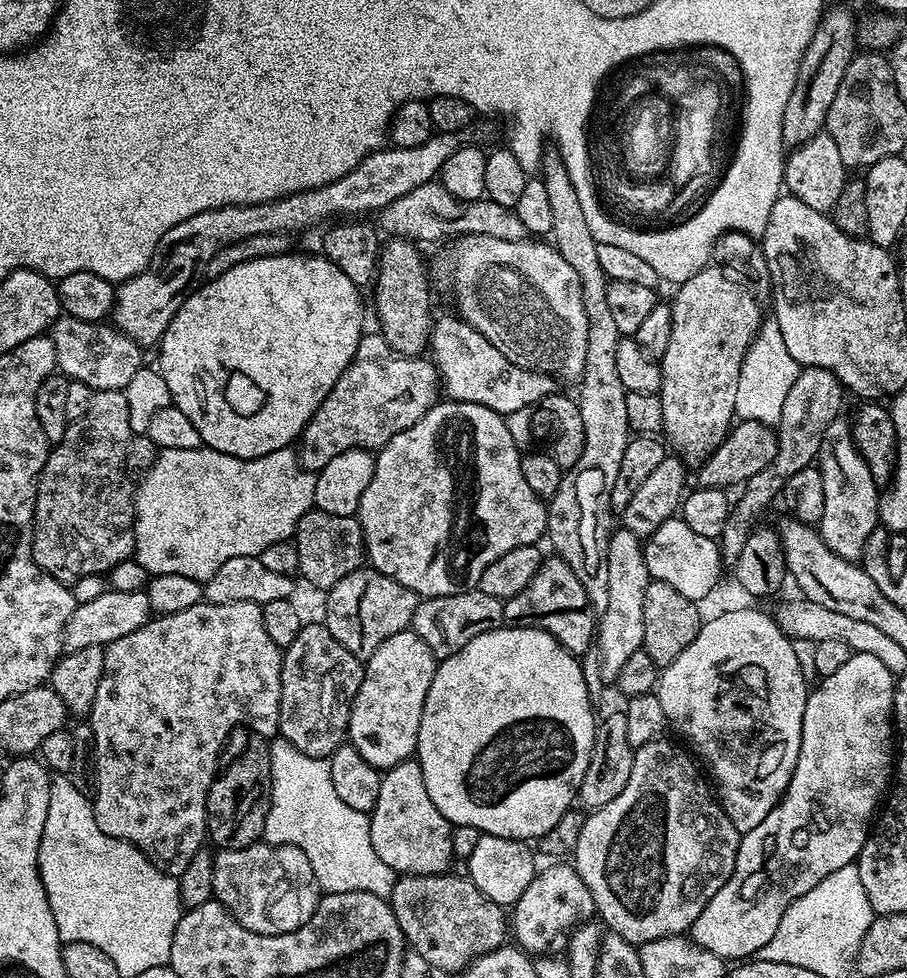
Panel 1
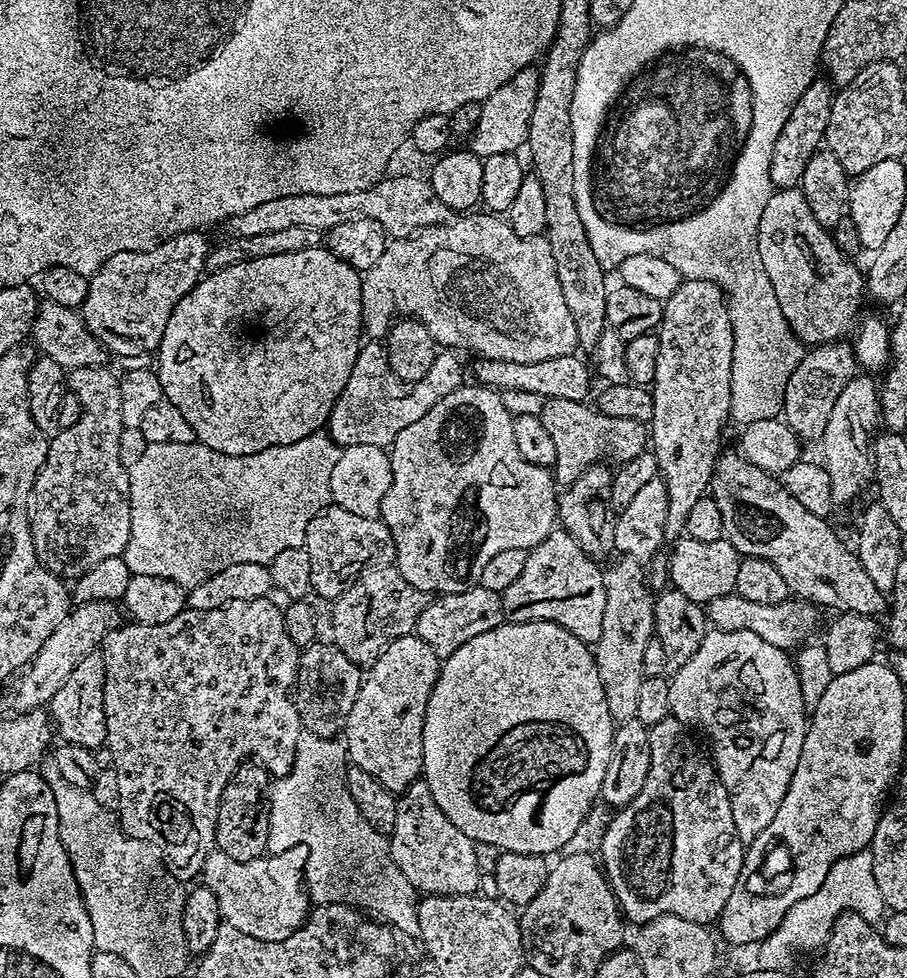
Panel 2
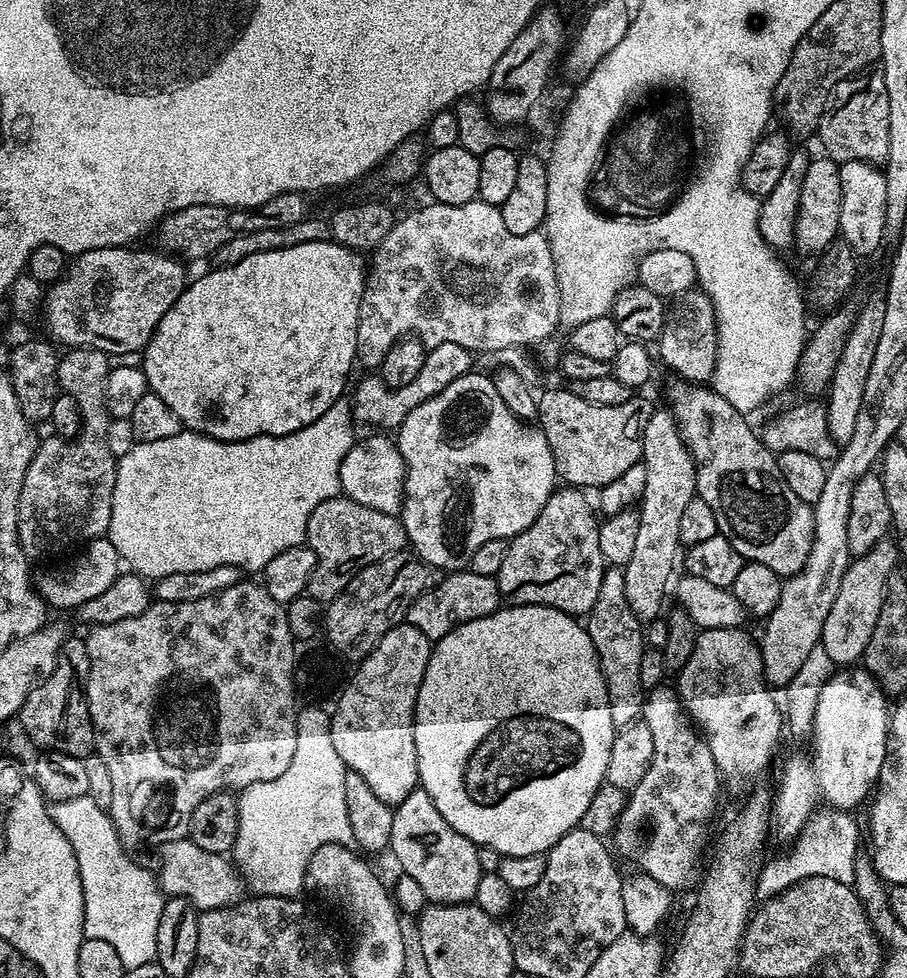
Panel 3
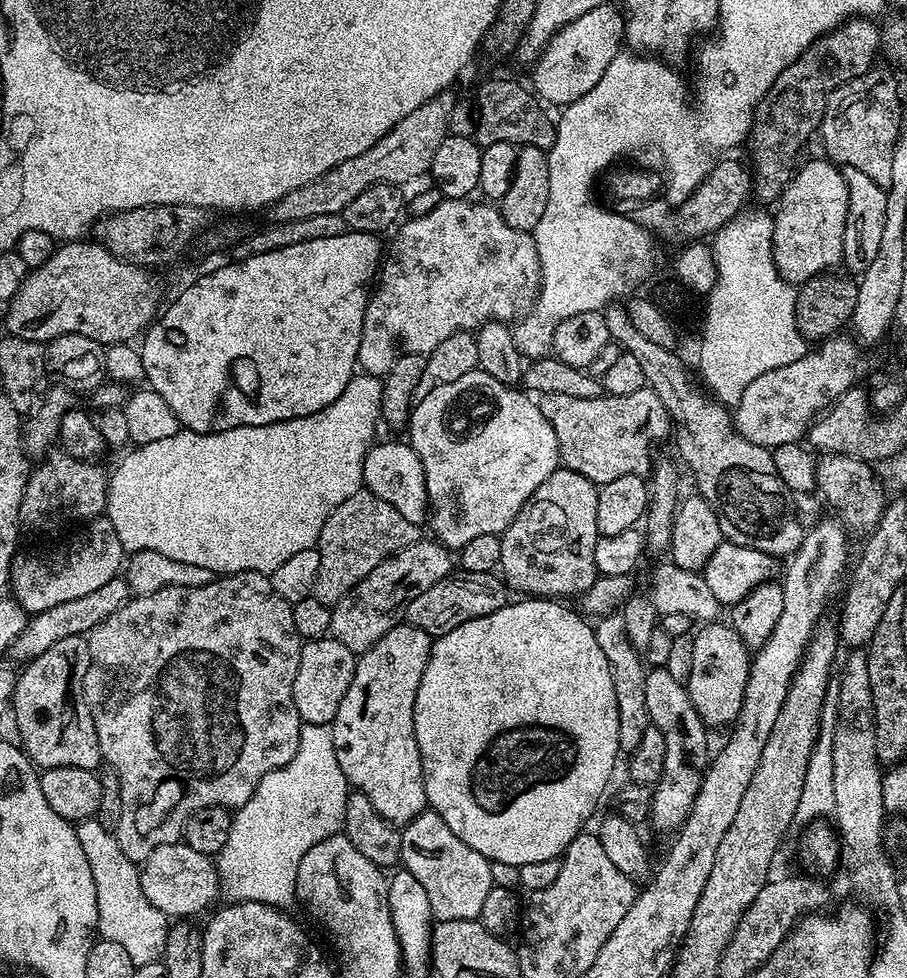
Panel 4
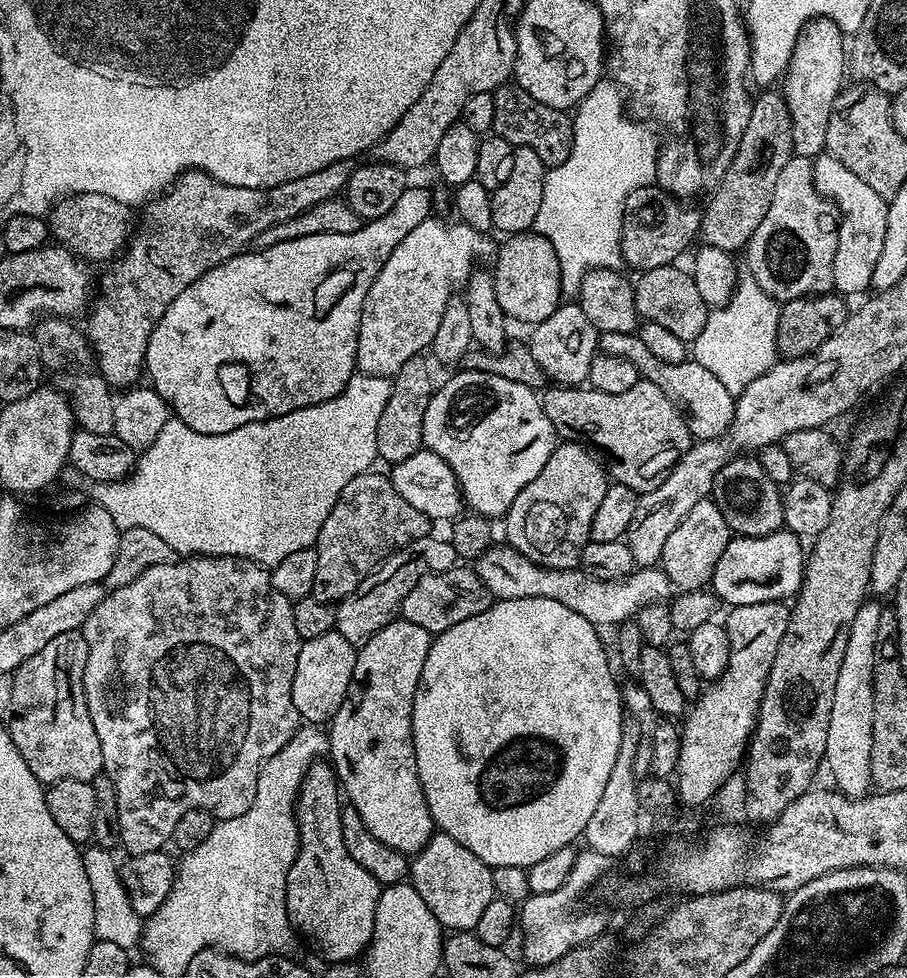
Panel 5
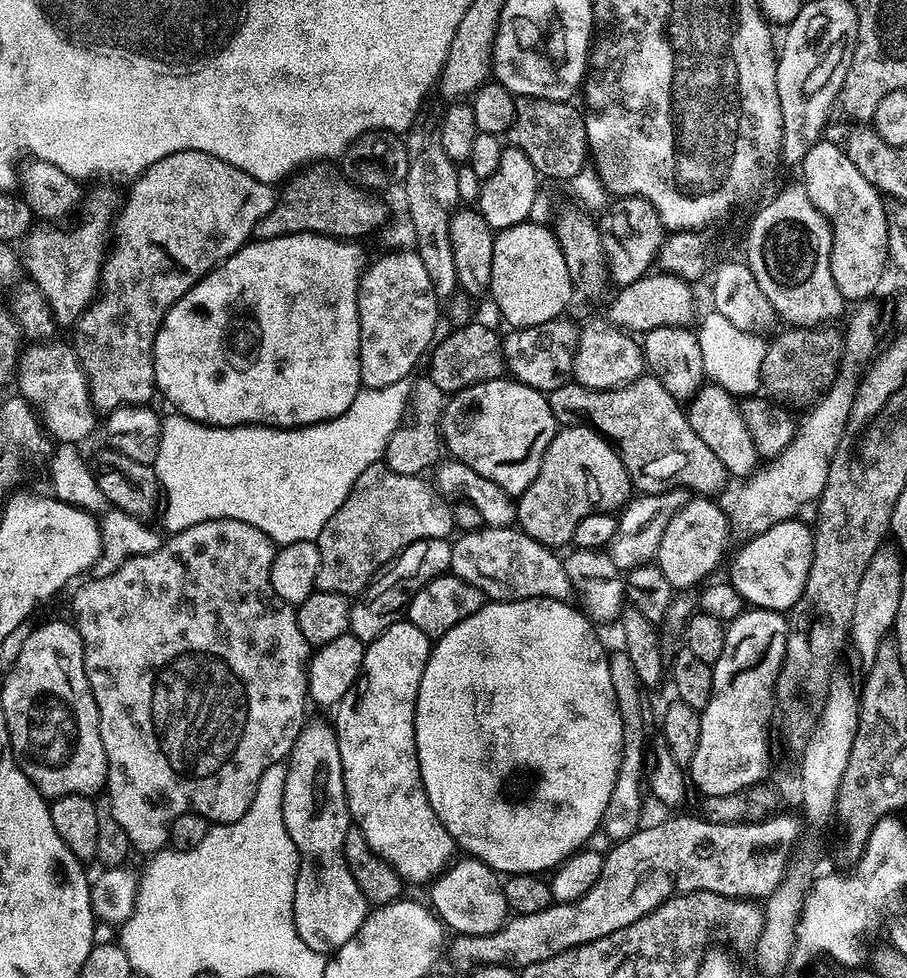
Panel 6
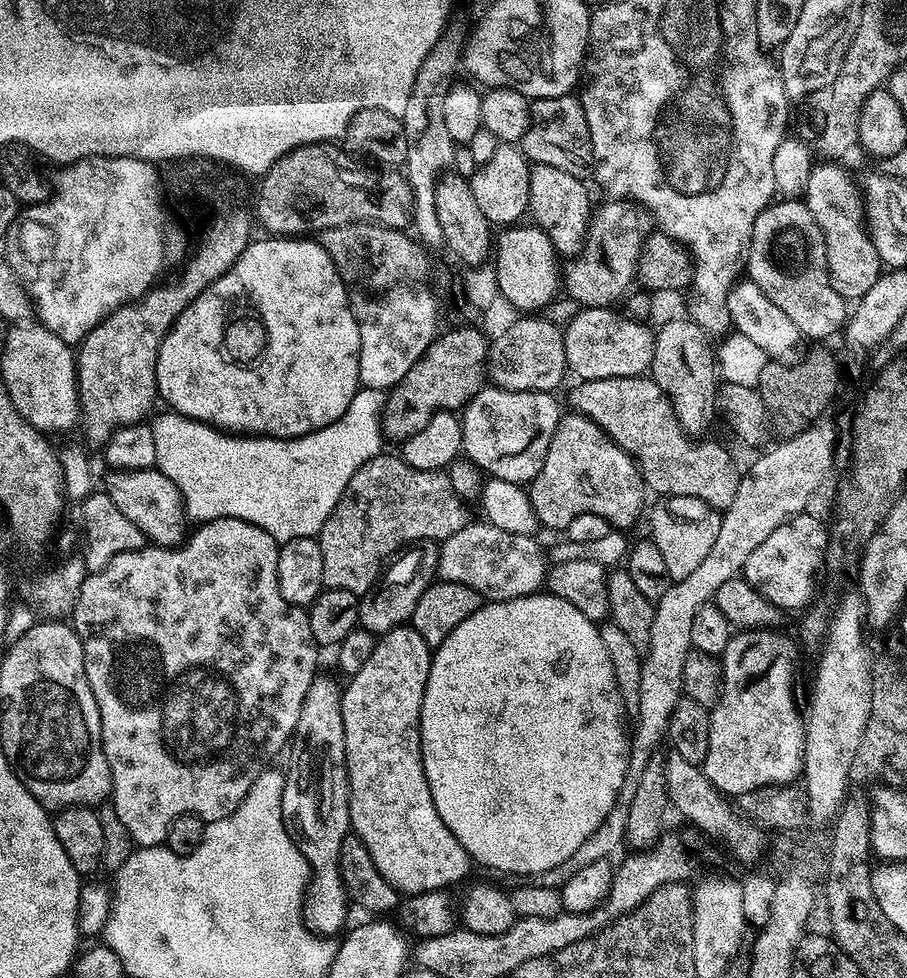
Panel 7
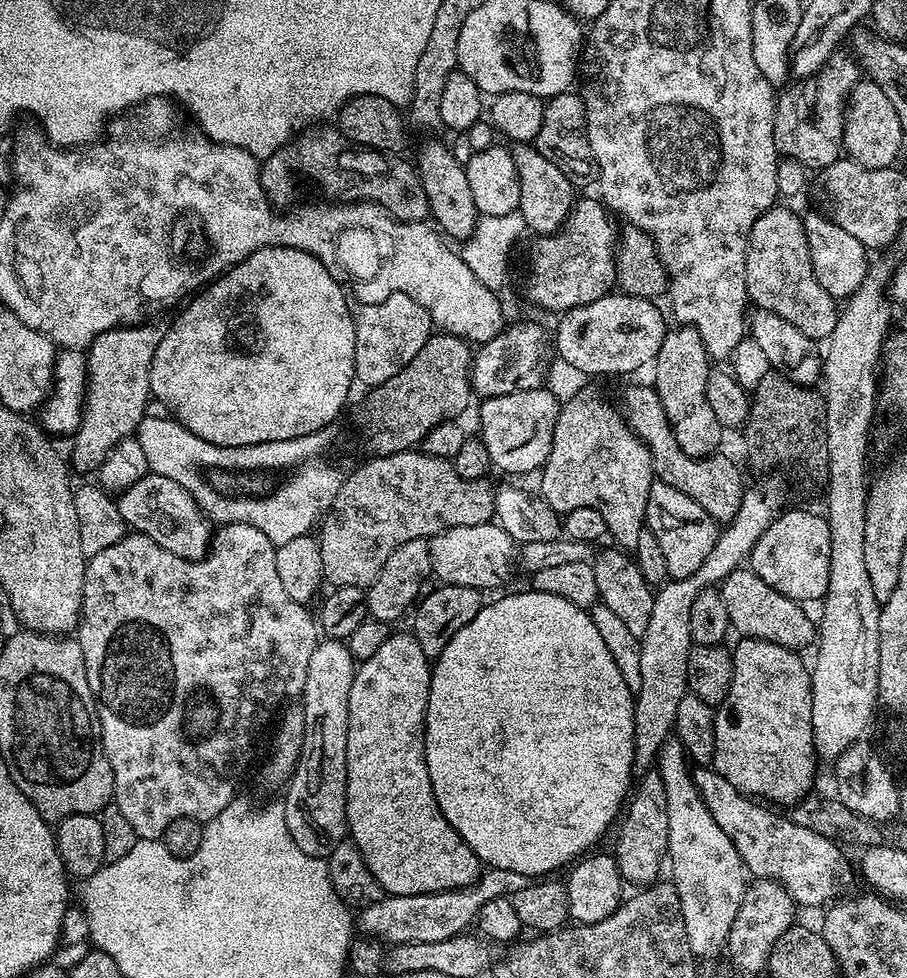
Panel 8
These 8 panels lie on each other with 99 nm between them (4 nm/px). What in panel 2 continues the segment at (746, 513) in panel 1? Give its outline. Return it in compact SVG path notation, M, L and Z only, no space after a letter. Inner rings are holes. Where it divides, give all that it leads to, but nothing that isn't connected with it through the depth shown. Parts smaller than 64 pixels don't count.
M841 338L832 340L829 344L809 347L801 355L786 382L782 418L801 441L819 441L830 412L830 406L839 392L839 388L848 380L849 376L857 371L858 365L853 347L849 341L848 344L846 341L847 339Z

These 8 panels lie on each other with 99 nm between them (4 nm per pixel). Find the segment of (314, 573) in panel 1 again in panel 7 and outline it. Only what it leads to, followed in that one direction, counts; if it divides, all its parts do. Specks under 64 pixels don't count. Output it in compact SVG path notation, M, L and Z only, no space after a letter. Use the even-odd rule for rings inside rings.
M381 454L376 456L370 462L366 462L354 474L354 478L350 478L350 482L346 486L346 490L342 494L342 498L334 506L334 510L330 514L330 518L326 518L324 525L320 527L318 539L320 549L322 550L322 582L325 589L337 588L338 590L350 590L358 598L363 596L365 592L369 592L373 584L380 578L381 572L384 571L386 565L401 550L407 549L409 546L415 545L417 542L442 542L446 538L450 538L450 534L458 534L458 530L462 530L462 526L469 523L470 516L464 513L466 508L465 501L456 495L454 489L450 486L447 475L443 471L427 472L426 470L414 470L410 466L406 466L399 455Z

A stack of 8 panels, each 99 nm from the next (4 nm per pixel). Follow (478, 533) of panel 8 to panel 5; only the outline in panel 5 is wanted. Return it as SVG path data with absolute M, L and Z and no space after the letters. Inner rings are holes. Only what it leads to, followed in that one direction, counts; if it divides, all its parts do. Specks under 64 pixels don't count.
M507 546L488 548L486 554L482 554L474 561L474 571L478 574L478 578L482 578L482 582L486 582L486 586L492 591L496 600L554 598L554 602L562 602L562 606L574 610L574 614L582 614L582 618L586 618L591 624L597 626L603 626L603 624L619 626L631 621L648 604L663 604L671 601L674 596L670 578L659 566L636 568L629 576L624 576L621 580L603 580L575 568L544 568L541 564L536 564L530 558L523 556L518 549Z

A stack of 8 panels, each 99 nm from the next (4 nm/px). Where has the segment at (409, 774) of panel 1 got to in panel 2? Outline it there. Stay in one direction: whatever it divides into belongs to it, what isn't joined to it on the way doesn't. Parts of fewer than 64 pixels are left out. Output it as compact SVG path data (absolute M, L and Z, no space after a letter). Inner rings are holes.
M417 778L410 787L404 789L397 799L396 810L391 817L392 836L387 837L388 851L392 853L392 860L402 870L402 874L416 887L417 893L433 896L466 896L477 891L476 888L476 851L477 845L434 802L428 789L428 783Z

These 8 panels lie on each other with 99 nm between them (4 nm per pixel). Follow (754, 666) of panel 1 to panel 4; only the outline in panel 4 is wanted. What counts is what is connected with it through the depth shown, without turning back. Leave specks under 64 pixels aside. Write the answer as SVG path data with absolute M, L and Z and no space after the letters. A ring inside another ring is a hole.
M708 622L703 625L700 633L694 636L694 666L690 666L690 678L686 687L698 714L705 725L712 724L731 725L746 694L748 672L752 668L750 649L742 642L735 628L727 623Z

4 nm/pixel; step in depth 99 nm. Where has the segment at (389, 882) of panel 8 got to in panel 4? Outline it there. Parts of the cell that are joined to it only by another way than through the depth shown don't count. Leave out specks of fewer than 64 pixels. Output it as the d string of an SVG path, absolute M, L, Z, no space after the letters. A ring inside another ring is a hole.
M397 622L390 631L382 634L382 638L357 659L353 681L330 725L334 754L338 754L338 766L342 766L342 774L346 774L349 785L366 794L374 810L397 826L409 824L419 812L429 807L422 758L414 734L414 698L418 698L418 682L422 682L422 670L426 670L426 662L432 653L432 641L433 637L428 636L426 630L418 630L407 622Z

